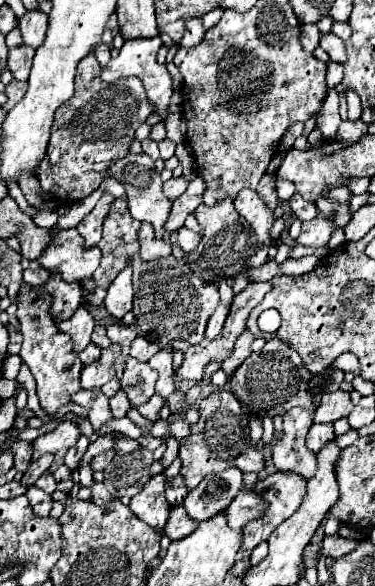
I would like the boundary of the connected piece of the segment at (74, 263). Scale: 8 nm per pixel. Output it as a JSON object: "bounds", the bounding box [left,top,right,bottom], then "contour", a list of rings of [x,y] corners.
{"bounds":[37,230,101,282],"contour":[[[49,230],[51,242],[37,258],[37,262],[51,274],[61,274],[65,282],[83,282],[91,278],[101,262],[101,250],[97,246],[83,246],[77,230]]]}

